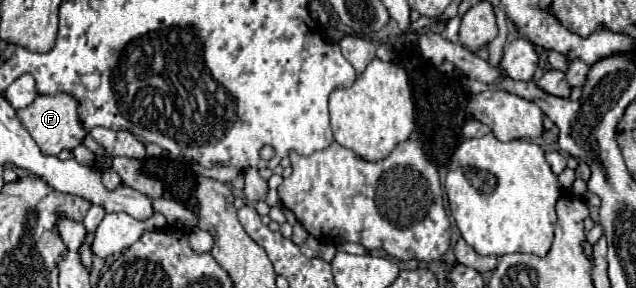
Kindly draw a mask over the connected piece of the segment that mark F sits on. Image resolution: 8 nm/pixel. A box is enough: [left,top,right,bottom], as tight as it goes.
[16,94,86,156]

